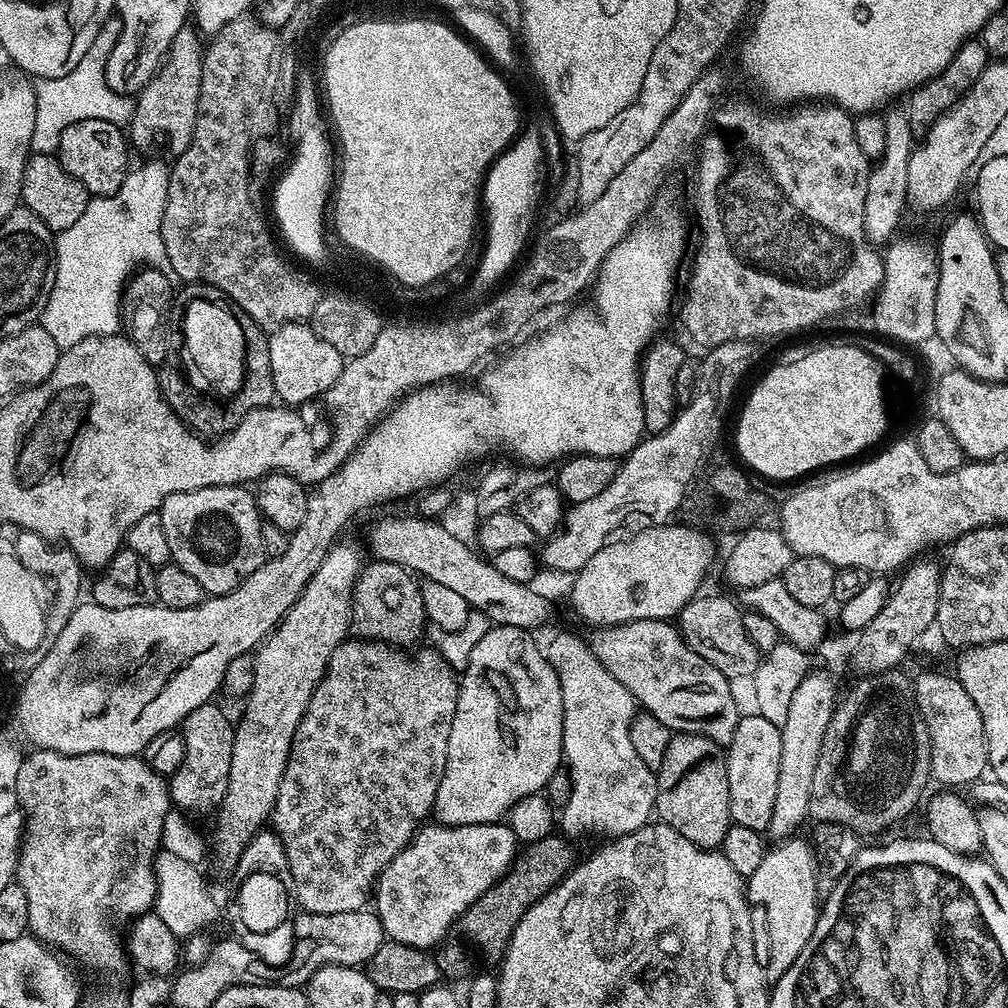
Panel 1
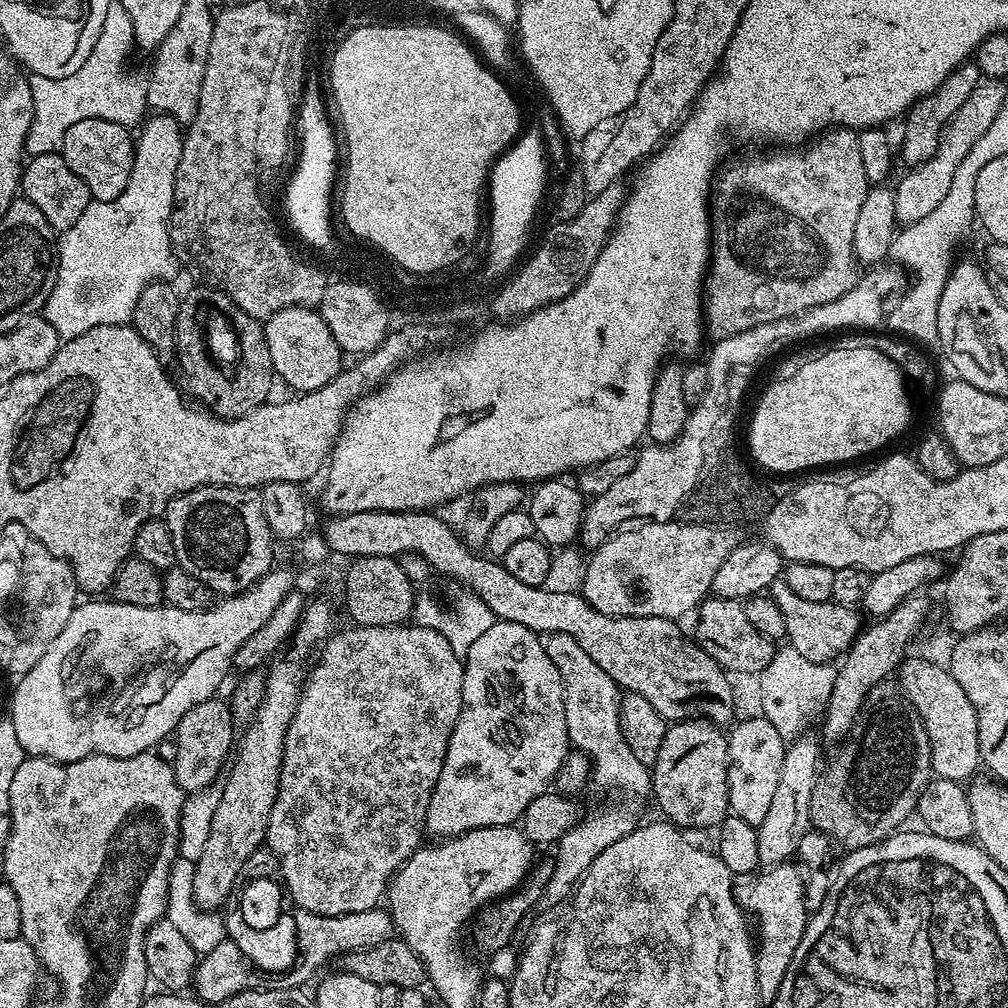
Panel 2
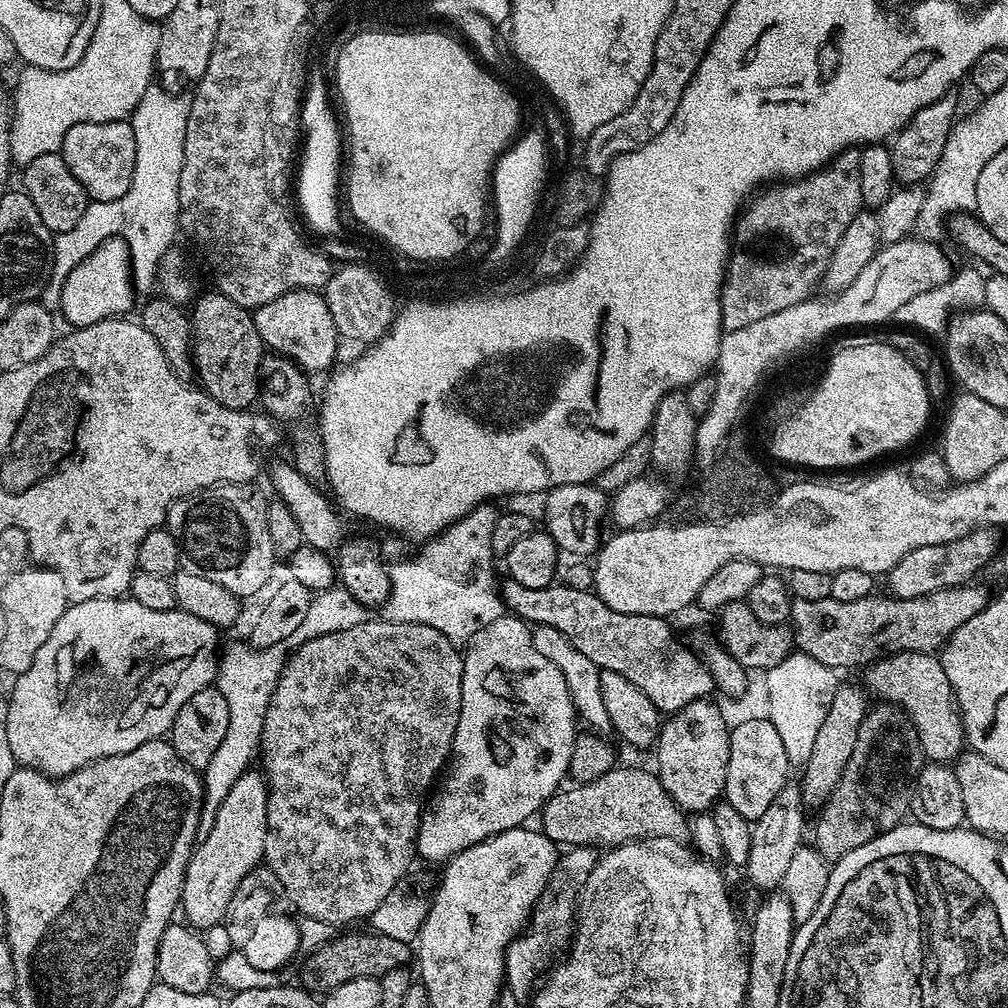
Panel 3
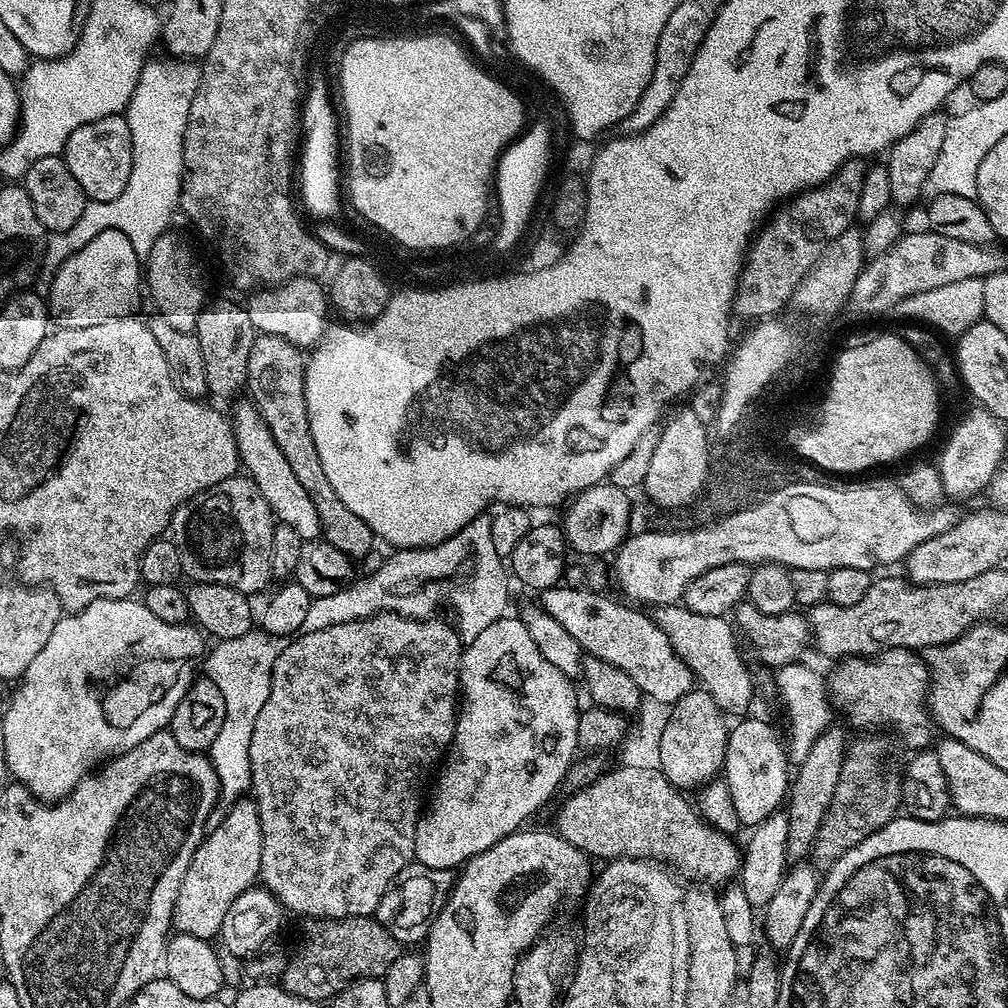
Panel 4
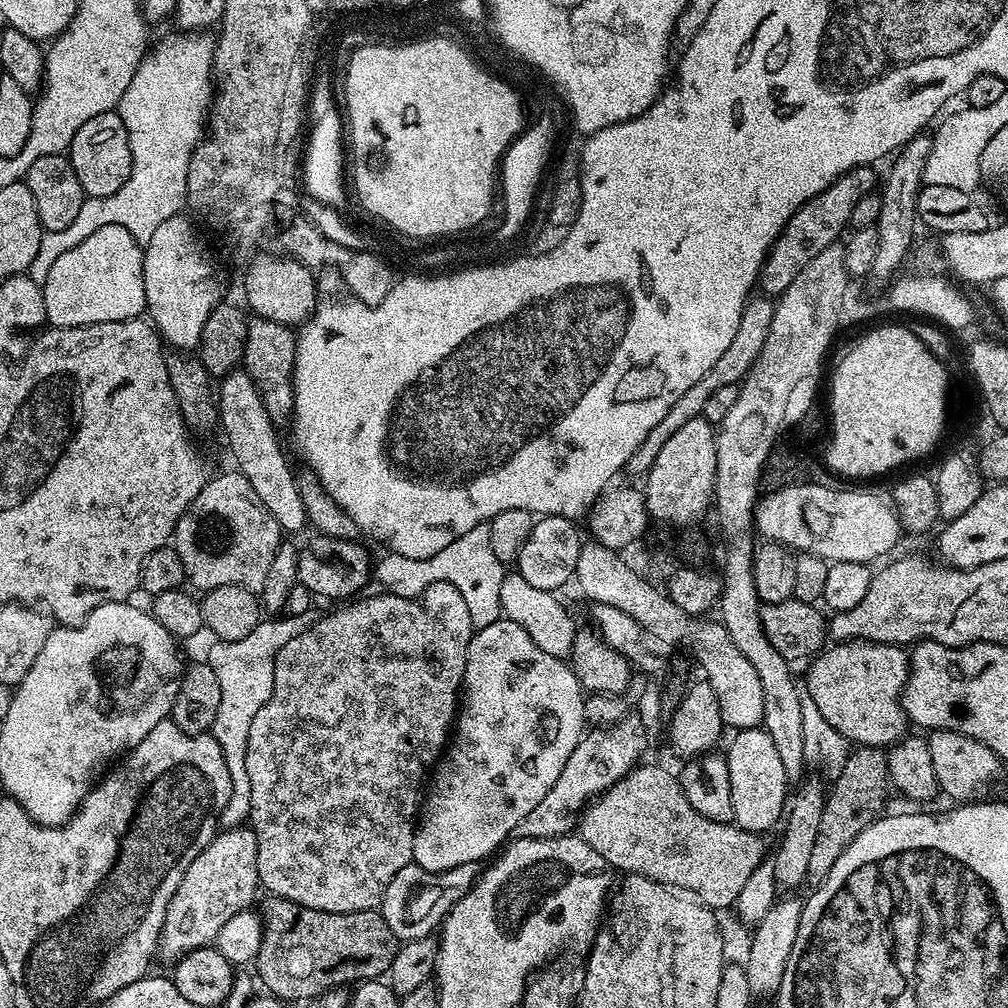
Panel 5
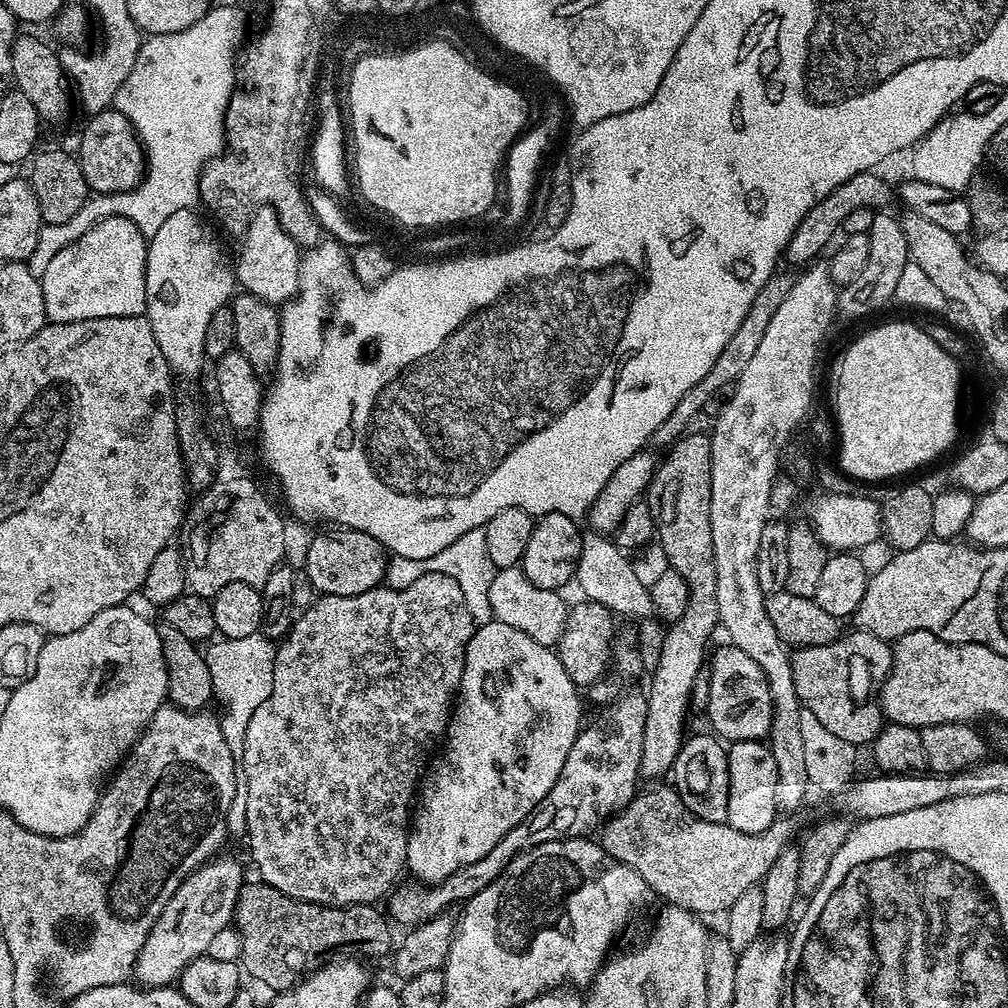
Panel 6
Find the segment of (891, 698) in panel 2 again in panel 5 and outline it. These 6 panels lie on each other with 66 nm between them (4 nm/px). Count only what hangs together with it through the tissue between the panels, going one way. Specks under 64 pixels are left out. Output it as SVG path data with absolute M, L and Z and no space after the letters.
M857 747L856 752L848 756L848 761L840 768L840 777L830 784L830 791L826 796L826 803L822 810L822 822L818 822L818 835L810 853L810 870L807 883L819 886L834 870L834 862L842 858L846 846L866 830L872 821L885 811L884 799L890 793L888 779L888 758L881 749Z

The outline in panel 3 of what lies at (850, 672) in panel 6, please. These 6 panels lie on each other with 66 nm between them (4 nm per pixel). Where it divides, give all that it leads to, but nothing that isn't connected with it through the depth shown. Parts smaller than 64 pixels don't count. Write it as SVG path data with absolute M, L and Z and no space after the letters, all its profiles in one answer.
M893 652L867 665L864 680L868 683L867 691L877 697L880 702L895 704L908 716L908 721L916 727L920 749L932 762L952 762L965 751L964 726L960 722L960 713L956 710L956 702L952 698L952 687L942 670L939 659L931 652Z

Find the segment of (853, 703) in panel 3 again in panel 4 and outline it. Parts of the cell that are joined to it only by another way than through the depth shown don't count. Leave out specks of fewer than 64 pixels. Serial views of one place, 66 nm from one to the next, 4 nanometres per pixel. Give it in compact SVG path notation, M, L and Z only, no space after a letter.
M829 726L818 734L810 752L795 769L786 797L786 811L790 822L790 838L786 842L789 861L804 862L809 859L814 838L818 838L818 830L822 826L822 818L826 818L826 810L830 810L830 802L834 798L834 790L842 774L842 762L849 743L849 737L844 737L842 729Z

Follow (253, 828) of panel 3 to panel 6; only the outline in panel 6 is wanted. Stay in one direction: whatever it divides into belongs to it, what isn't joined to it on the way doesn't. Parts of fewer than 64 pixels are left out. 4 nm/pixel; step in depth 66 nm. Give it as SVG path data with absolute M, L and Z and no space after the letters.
M217 855L192 871L174 890L174 898L166 902L158 922L150 930L136 959L134 980L146 988L166 988L175 985L180 975L198 957L207 953L210 941L218 930L229 927L236 915L236 903L246 877L244 868L232 856Z

